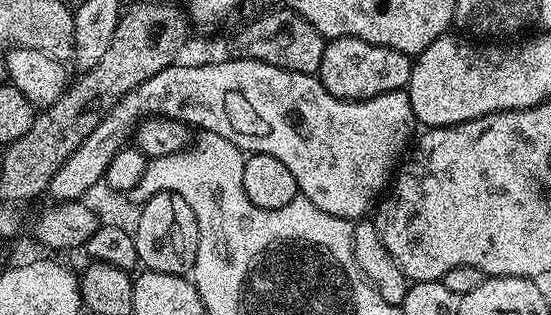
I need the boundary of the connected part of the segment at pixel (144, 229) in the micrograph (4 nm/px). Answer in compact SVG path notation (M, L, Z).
M158 193L142 202L139 218L135 221L133 236L139 265L152 273L186 274L194 270L199 246L199 228L197 215L193 215L193 207L181 199L176 193Z

